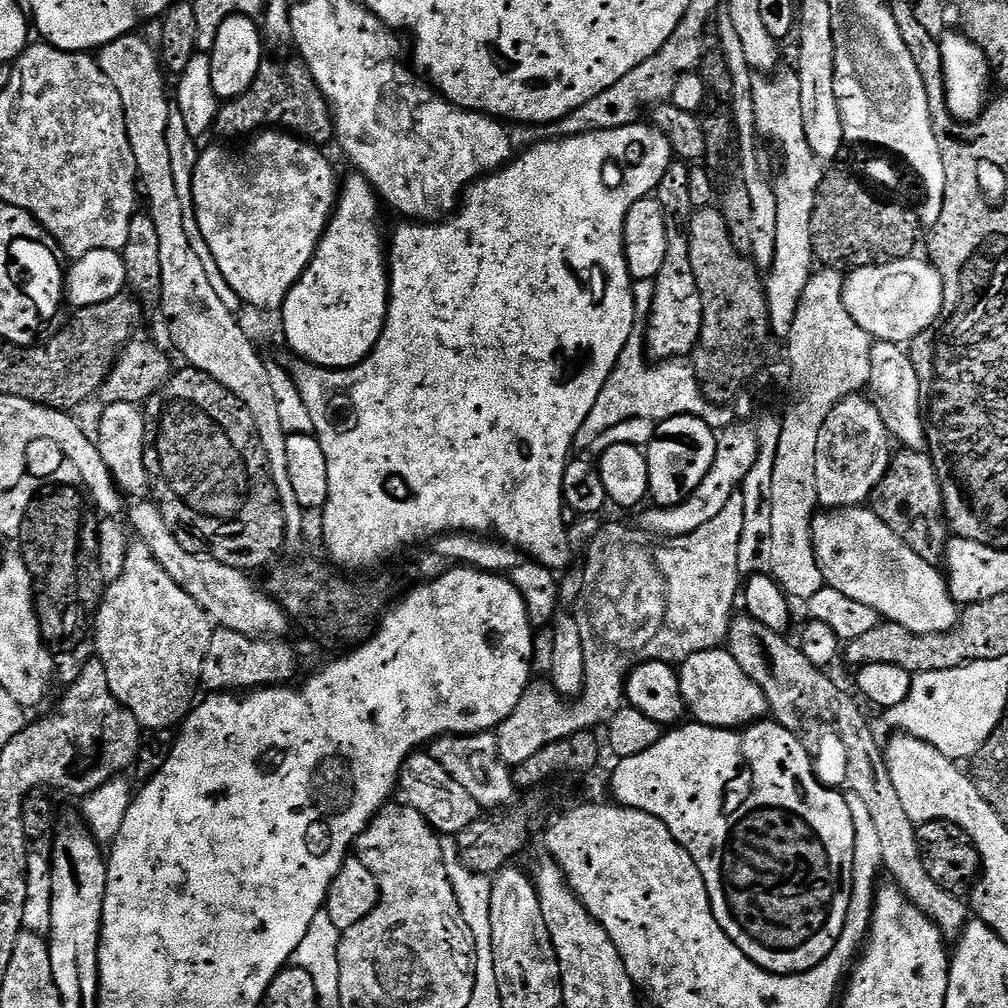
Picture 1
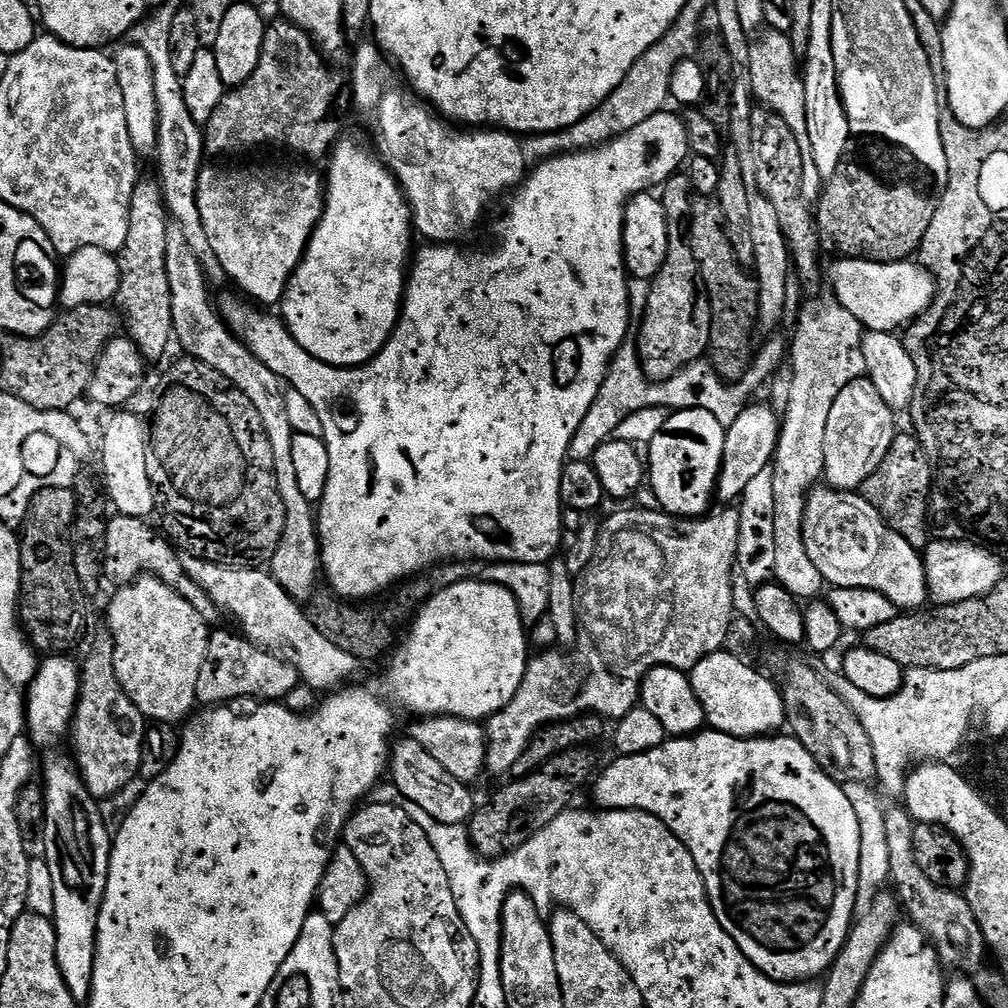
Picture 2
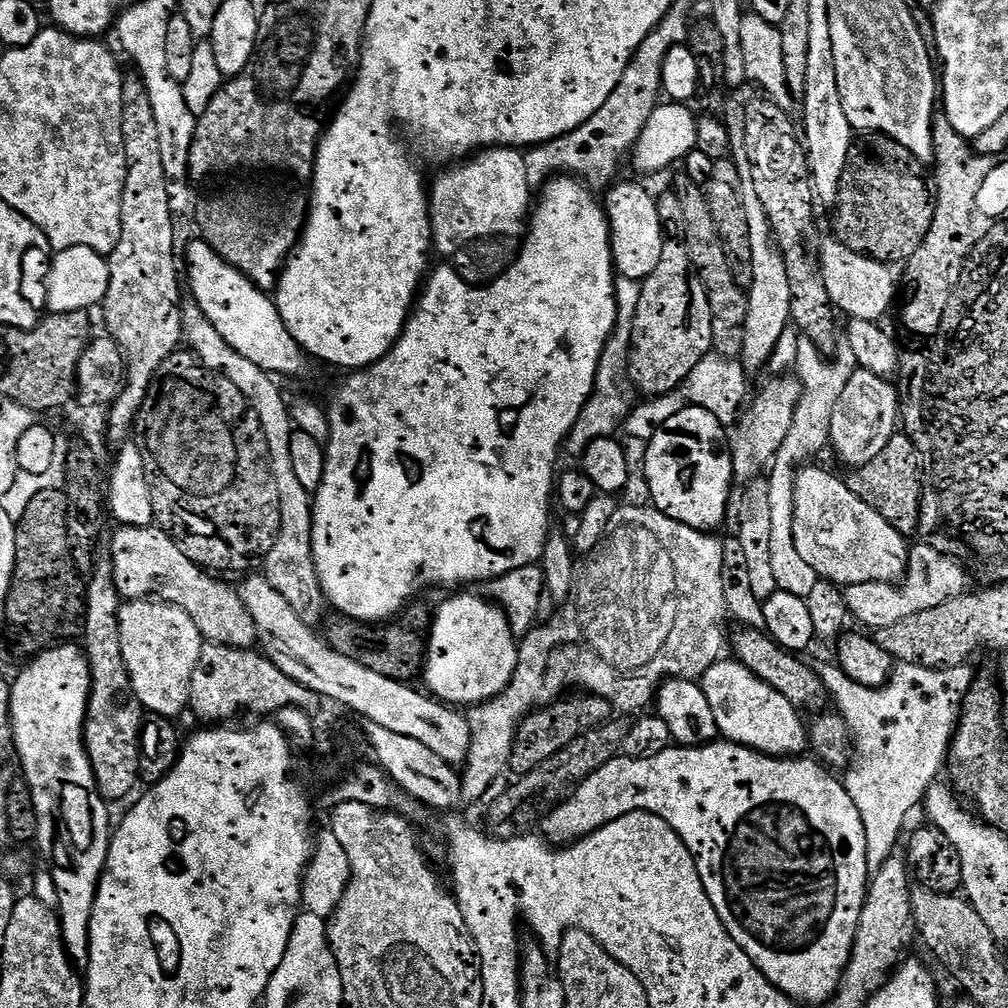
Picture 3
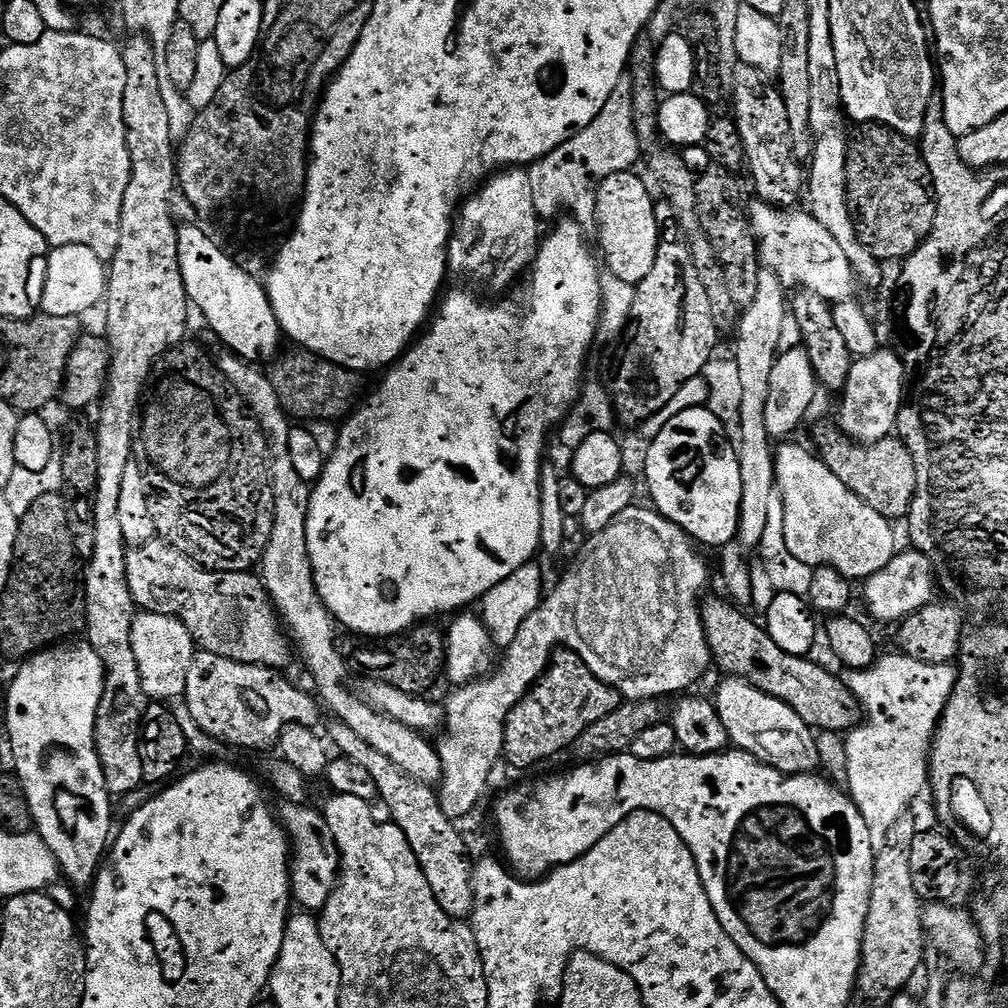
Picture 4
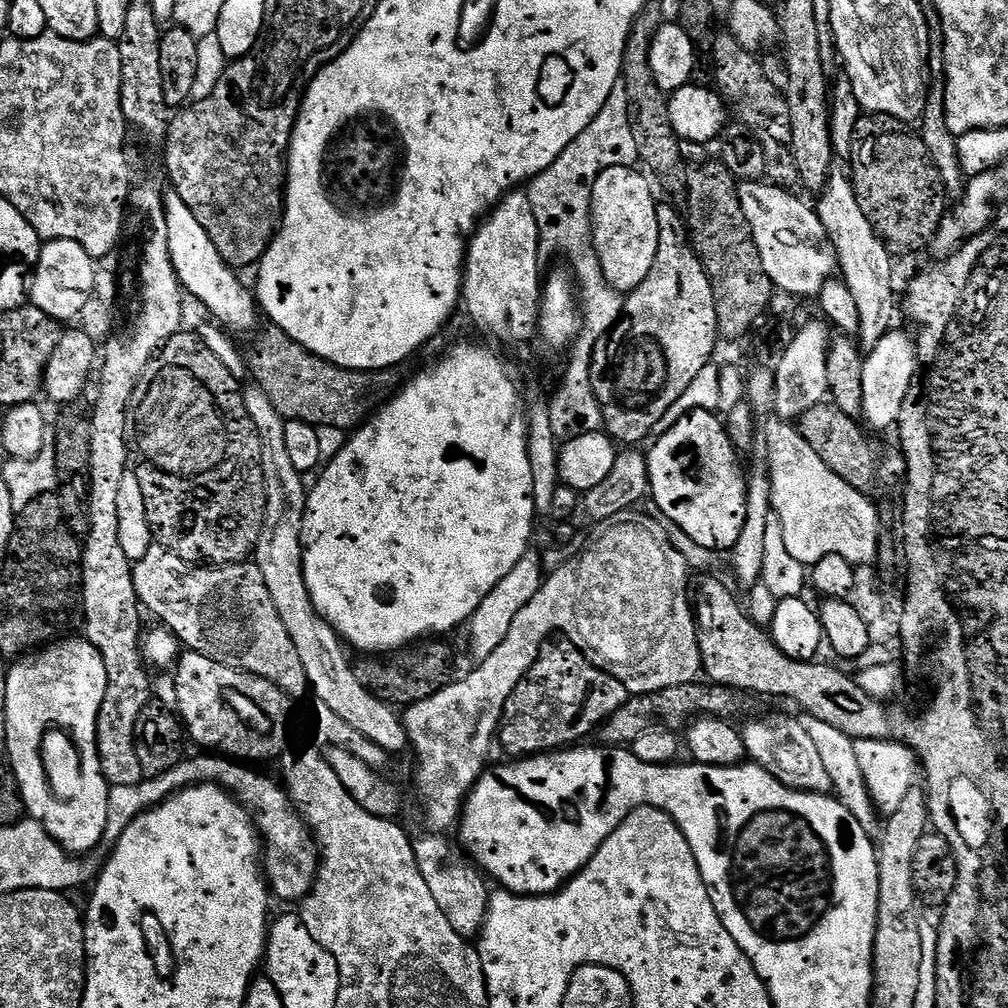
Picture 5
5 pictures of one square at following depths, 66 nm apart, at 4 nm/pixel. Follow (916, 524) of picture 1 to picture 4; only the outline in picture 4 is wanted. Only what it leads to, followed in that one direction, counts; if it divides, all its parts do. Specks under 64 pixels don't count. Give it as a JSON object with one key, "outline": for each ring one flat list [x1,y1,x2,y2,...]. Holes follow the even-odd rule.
{"outline":[[839,423,820,424,816,428,815,451,823,464,830,466,830,474,842,482,870,510,878,510,890,522,903,521,908,515,916,493,916,467,910,450,895,435,879,440,877,444,858,444,840,428]]}

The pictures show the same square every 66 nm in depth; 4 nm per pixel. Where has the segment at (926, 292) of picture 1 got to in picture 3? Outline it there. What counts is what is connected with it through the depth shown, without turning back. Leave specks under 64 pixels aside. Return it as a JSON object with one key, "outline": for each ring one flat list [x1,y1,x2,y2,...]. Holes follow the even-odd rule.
{"outline":[[828,238,820,248,818,269,833,305,843,315,845,312,845,317,854,320,883,321,883,316,887,314,888,307,896,296,896,280,892,277,893,269,887,263,859,256,835,238]]}

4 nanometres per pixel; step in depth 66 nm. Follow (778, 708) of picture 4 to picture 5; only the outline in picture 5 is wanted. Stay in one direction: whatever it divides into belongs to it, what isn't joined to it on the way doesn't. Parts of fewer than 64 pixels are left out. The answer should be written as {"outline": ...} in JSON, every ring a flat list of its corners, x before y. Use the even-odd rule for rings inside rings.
{"outline":[[768,716,765,720,752,720,748,725,743,726,742,735,747,759,751,763,765,768,774,778,778,778,778,782,782,782,788,788,793,788,795,792,818,792,821,794,832,792,830,774,824,769,822,757,818,754,814,742,811,741,810,734,806,734,806,730,802,730,799,719,791,720,788,716]]}

